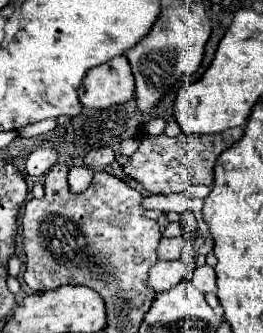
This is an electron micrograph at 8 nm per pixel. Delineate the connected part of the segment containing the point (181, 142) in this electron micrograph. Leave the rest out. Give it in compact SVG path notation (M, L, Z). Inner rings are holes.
M229 128L217 134L179 134L177 138L169 138L165 134L145 136L137 148L137 152L127 160L123 172L127 178L137 180L151 194L169 194L175 190L185 190L191 184L213 184L213 170L217 156L221 156L227 148L243 138L243 128ZM205 172L209 172L209 180L205 180Z

